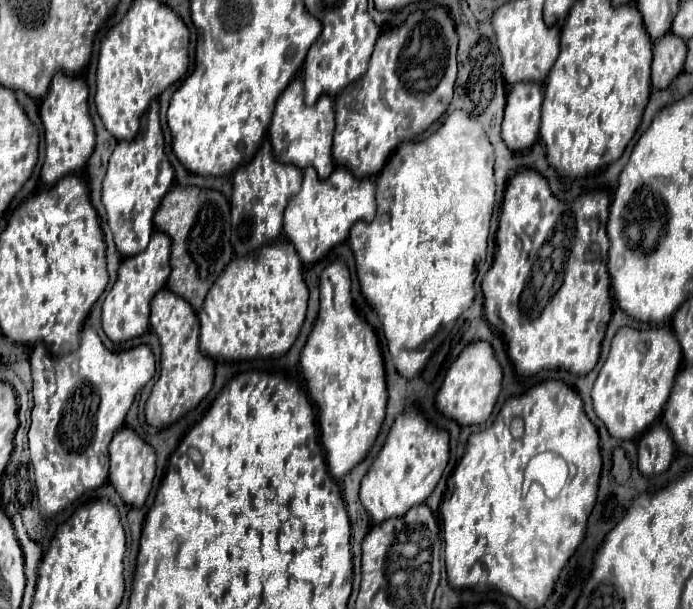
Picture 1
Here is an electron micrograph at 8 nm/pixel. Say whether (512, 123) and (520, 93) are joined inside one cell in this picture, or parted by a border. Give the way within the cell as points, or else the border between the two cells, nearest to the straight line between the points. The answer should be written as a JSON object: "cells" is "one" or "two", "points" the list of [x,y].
{"cells":"one","points":[[513,96]]}

